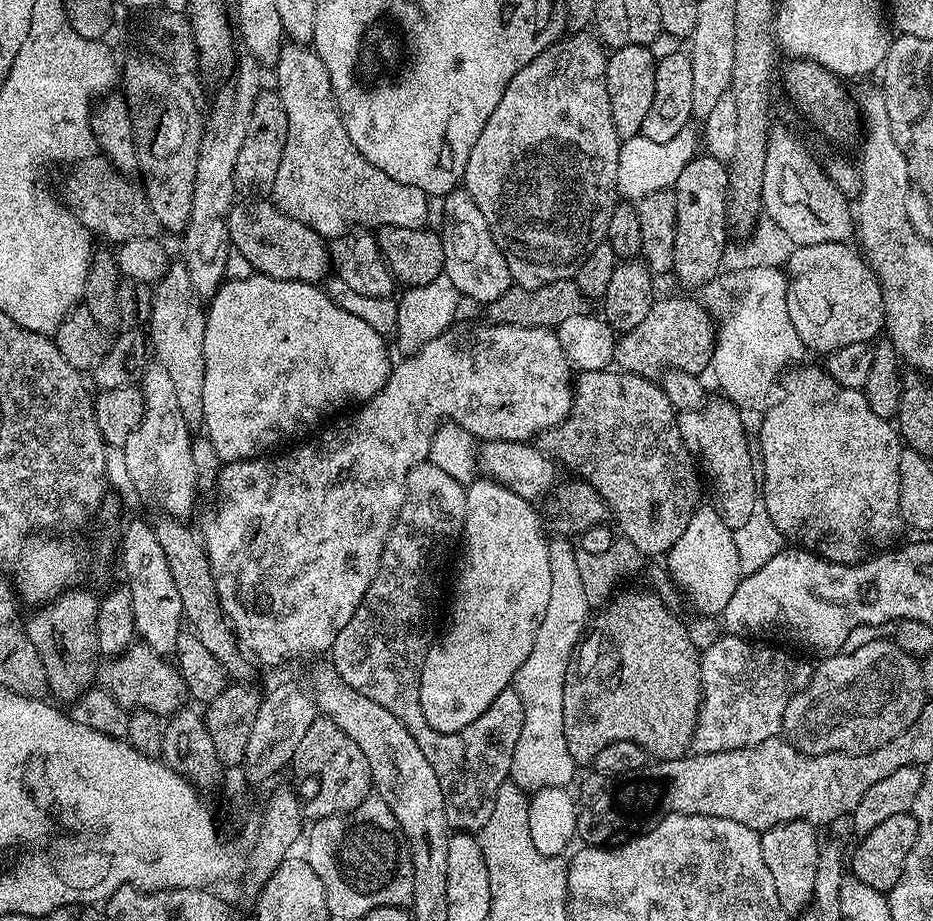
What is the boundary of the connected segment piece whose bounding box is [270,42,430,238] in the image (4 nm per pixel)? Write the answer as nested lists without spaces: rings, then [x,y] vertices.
[[[288,42],[280,51],[280,61],[274,65],[274,72],[274,90],[282,102],[282,110],[286,110],[288,129],[286,146],[282,150],[282,162],[278,162],[278,175],[274,177],[274,186],[270,193],[272,203],[290,218],[310,226],[310,230],[325,238],[340,236],[349,228],[357,226],[369,230],[381,228],[384,224],[407,228],[425,227],[429,196],[414,186],[394,182],[394,178],[370,166],[370,162],[362,158],[354,142],[350,142],[350,134],[346,134],[346,126],[341,122],[340,112],[332,98],[330,74],[326,74],[322,58],[318,58],[318,54],[311,47]]]

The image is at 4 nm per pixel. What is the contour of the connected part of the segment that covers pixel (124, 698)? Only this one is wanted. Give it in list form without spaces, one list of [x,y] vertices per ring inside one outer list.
[[[133,642],[119,656],[105,659],[97,667],[96,678],[99,687],[107,688],[108,693],[115,698],[123,708],[152,712],[155,716],[167,718],[174,712],[185,707],[189,699],[184,679],[177,672],[171,659],[162,657],[150,646],[142,642]]]

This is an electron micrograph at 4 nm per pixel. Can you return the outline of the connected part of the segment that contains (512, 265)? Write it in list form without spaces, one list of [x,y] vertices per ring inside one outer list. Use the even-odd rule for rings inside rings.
[[[587,31],[574,32],[551,44],[534,62],[526,62],[522,70],[510,78],[510,86],[506,86],[506,94],[494,106],[494,114],[486,118],[486,126],[482,134],[478,134],[478,142],[474,142],[474,150],[470,150],[470,158],[466,162],[463,191],[474,198],[474,206],[482,210],[482,218],[486,218],[486,226],[490,226],[490,234],[498,246],[498,250],[506,258],[506,266],[510,270],[513,281],[521,288],[537,288],[550,282],[567,280],[575,277],[578,266],[594,250],[594,246],[605,243],[608,234],[608,223],[612,209],[618,203],[616,179],[618,178],[618,154],[622,143],[620,135],[614,130],[614,118],[610,118],[610,94],[606,94],[606,66],[609,53],[605,45],[595,35]]]

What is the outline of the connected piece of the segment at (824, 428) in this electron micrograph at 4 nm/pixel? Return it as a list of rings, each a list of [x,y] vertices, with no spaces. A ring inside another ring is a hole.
[[[796,366],[783,377],[784,393],[780,401],[769,410],[760,424],[760,448],[758,444],[758,464],[762,469],[762,507],[770,514],[774,526],[784,535],[785,541],[791,542],[797,548],[812,552],[835,564],[860,564],[870,560],[881,552],[889,551],[901,539],[900,528],[900,479],[898,478],[898,462],[902,451],[902,437],[889,421],[882,419],[874,410],[870,410],[870,402],[863,391],[858,388],[843,388],[823,367],[802,368]]]

